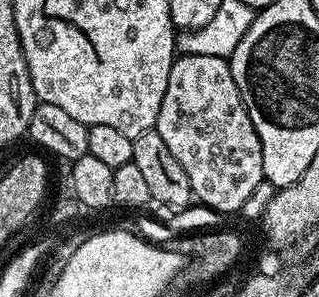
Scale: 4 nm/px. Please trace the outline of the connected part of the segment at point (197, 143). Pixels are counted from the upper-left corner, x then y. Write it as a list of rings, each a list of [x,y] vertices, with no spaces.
[[[176,55],[154,131],[165,138],[165,146],[169,146],[173,158],[181,162],[181,170],[193,178],[208,172],[223,184],[263,180],[261,142],[245,110],[237,82],[233,82],[230,63],[222,56]]]

